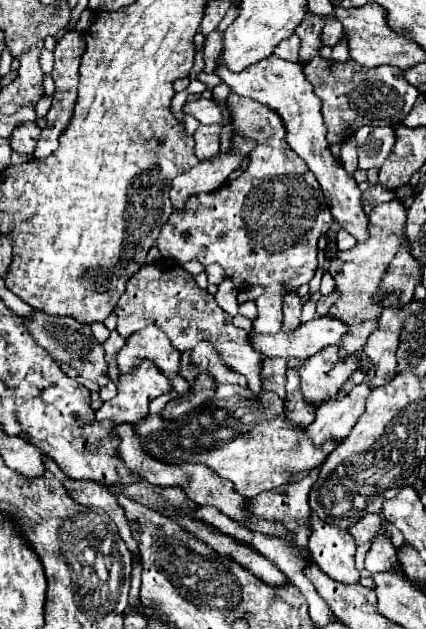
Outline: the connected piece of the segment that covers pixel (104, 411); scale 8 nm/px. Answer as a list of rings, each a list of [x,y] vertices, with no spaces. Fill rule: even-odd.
[[[140,361],[130,373],[118,377],[118,393],[114,399],[104,401],[96,411],[98,421],[112,423],[138,423],[148,415],[148,403],[166,393],[170,381],[152,361]]]

